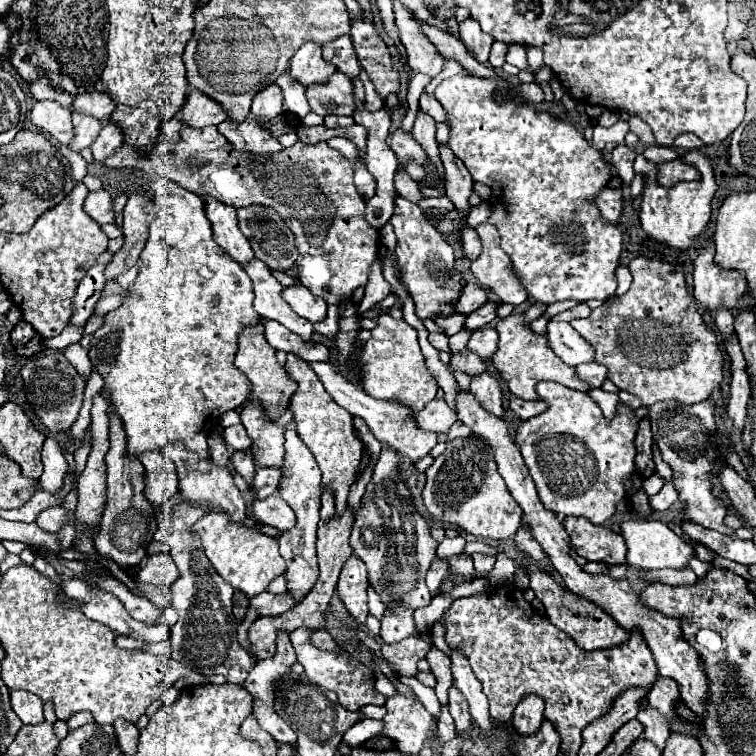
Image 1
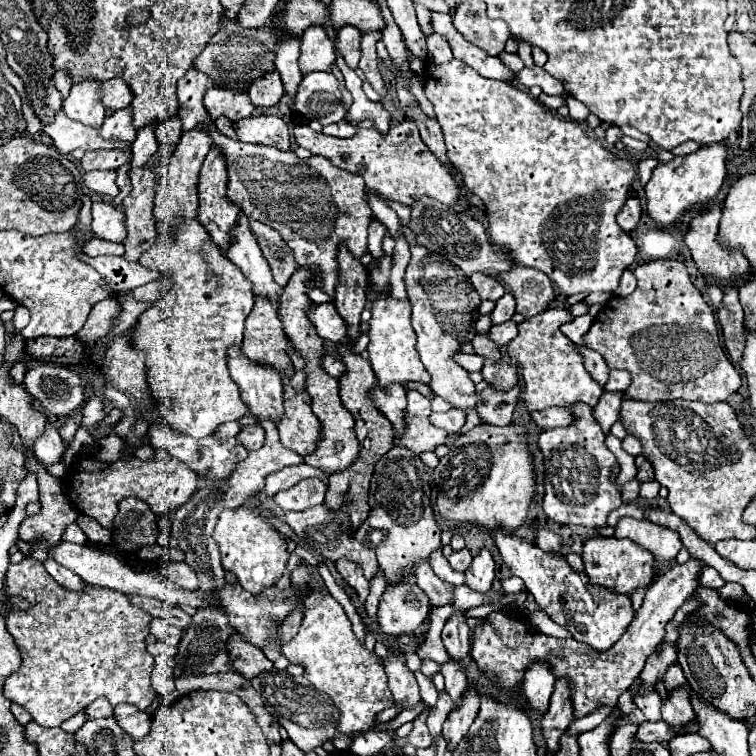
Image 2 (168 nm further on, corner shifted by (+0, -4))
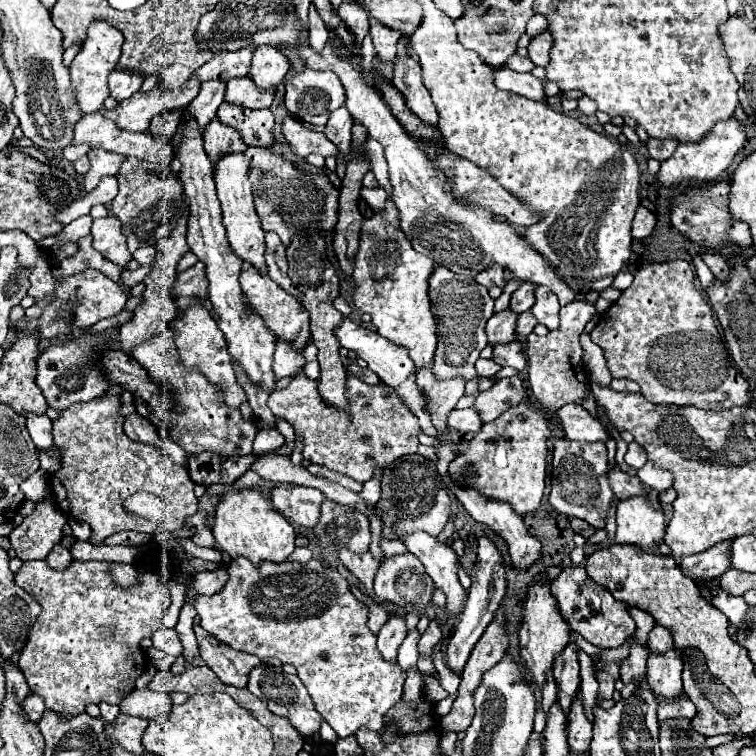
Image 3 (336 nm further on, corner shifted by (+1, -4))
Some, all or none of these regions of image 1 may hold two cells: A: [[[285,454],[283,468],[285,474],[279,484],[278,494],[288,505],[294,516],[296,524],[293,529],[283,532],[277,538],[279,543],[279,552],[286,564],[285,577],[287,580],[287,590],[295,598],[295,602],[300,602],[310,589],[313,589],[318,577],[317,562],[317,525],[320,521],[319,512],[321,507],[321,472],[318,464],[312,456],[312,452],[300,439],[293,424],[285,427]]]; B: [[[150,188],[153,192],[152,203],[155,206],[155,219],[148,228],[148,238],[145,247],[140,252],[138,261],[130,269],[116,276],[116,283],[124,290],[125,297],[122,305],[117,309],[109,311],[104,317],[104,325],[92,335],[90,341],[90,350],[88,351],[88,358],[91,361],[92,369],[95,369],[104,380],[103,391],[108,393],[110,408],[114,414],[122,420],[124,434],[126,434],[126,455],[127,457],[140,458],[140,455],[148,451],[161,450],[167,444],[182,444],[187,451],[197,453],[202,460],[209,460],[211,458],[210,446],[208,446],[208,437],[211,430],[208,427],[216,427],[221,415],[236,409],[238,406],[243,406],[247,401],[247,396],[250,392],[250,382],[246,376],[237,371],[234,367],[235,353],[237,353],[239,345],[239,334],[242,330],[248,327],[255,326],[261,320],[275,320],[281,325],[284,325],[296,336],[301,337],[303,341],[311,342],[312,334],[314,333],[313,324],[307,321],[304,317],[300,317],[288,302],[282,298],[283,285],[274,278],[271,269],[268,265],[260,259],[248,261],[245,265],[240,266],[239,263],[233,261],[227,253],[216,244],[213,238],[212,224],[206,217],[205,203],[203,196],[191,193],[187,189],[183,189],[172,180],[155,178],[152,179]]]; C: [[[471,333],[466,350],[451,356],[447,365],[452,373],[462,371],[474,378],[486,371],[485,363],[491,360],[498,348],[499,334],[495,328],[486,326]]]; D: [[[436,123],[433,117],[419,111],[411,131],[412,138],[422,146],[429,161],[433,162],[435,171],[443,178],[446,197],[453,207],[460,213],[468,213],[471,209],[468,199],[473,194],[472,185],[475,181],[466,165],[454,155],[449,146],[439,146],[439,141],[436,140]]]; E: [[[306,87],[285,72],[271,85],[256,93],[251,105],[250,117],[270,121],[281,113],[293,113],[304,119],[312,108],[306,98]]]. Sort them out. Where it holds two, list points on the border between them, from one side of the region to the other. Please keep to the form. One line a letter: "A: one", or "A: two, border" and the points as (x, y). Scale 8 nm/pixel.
A: one
B: two, border (241, 266), (250, 279), (254, 294), (253, 308), (261, 319)
C: two, border (466, 350), (474, 352), (485, 362)
D: two, border (440, 146), (438, 155), (444, 172), (441, 176)
E: two, border (275, 81), (282, 93), (282, 110), (284, 112)

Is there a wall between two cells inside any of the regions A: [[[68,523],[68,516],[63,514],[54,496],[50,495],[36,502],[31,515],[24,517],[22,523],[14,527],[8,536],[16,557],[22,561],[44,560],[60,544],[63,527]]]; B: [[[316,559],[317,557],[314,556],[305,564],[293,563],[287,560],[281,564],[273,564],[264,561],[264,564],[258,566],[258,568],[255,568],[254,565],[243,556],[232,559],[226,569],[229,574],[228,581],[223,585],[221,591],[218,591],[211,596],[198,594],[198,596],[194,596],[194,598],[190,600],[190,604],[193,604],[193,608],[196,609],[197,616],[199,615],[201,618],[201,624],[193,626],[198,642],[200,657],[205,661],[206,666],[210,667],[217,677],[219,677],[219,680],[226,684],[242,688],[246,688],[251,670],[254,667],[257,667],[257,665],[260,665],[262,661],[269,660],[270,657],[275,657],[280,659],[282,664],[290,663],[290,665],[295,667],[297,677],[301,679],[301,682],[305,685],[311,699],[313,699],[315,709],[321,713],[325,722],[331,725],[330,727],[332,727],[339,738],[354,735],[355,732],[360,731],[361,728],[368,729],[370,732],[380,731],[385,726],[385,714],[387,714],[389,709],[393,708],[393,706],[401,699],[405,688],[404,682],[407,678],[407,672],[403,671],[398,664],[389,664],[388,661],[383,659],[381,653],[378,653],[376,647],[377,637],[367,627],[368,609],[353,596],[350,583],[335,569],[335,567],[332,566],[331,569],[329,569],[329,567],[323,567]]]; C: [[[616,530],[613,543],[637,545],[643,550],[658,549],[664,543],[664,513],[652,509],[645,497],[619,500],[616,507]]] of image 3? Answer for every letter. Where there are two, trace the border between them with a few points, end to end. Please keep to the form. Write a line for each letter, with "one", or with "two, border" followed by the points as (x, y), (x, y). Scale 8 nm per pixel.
A: one
B: two, border (199, 625), (230, 647), (256, 655), (263, 660)
C: one

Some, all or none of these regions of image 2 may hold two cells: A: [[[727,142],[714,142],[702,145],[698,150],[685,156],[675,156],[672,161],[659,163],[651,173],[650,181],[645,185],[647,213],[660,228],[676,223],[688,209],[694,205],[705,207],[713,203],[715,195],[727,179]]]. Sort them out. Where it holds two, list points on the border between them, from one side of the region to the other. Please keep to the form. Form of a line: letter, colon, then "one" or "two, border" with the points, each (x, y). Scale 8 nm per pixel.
A: one

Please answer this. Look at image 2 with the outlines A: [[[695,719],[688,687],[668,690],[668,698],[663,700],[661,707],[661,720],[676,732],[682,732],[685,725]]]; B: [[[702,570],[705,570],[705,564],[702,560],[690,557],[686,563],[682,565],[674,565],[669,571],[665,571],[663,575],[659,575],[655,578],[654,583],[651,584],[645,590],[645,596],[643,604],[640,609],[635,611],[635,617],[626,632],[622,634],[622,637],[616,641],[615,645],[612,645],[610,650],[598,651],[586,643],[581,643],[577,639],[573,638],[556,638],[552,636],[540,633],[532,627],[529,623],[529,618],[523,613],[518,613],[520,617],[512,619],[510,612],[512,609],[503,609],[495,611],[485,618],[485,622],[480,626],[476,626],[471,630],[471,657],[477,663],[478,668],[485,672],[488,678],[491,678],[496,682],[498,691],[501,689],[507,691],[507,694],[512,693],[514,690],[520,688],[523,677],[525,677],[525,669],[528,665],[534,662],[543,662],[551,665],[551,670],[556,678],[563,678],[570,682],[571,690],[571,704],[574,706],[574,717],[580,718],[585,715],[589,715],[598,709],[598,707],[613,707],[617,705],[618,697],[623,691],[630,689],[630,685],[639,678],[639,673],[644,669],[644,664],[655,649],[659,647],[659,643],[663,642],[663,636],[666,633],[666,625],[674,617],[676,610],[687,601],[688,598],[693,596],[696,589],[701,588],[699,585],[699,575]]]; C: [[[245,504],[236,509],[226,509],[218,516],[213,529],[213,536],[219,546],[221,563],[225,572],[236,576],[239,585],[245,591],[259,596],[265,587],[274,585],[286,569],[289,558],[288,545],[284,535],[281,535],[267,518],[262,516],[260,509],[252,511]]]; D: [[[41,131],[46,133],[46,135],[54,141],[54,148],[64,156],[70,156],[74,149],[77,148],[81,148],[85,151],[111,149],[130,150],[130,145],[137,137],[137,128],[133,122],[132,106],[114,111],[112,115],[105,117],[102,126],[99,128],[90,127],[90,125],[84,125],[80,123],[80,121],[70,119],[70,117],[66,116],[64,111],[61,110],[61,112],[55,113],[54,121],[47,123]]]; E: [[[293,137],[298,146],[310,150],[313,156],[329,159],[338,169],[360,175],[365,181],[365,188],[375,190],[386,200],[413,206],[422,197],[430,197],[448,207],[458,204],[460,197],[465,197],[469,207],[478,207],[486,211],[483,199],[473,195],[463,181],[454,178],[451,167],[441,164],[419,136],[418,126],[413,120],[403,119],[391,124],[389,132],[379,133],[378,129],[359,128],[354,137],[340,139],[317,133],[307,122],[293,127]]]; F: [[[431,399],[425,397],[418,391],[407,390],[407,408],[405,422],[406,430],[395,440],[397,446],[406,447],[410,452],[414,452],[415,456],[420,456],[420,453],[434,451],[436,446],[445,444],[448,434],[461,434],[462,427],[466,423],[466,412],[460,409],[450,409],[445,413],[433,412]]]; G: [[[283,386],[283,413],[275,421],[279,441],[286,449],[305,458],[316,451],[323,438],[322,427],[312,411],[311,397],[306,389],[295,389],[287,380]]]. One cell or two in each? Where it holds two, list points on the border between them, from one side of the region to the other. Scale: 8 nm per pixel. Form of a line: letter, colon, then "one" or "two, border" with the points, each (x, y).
A: one
B: one
C: one
D: two, border (99, 128), (101, 136), (117, 138), (130, 144)
E: one
F: two, border (432, 411), (429, 415), (429, 420), (449, 433)
G: one

